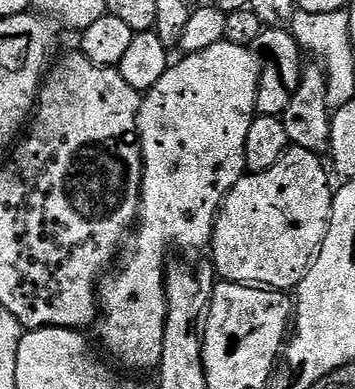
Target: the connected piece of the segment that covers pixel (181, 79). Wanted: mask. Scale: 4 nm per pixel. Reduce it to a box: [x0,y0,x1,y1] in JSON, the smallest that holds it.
[97,40,259,370]

